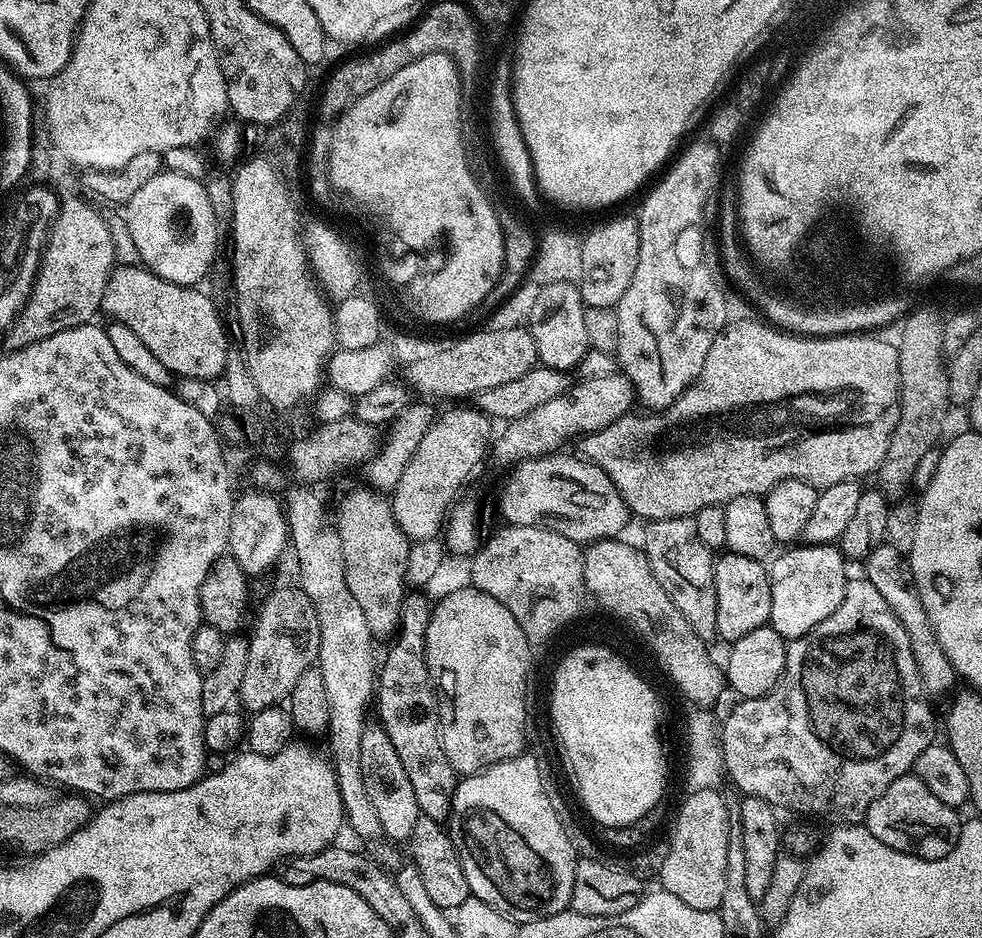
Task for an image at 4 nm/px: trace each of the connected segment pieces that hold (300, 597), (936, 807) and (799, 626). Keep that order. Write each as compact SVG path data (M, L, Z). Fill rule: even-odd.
M282 586L265 598L248 645L249 657L246 660L245 677L239 687L238 702L251 714L283 703L300 676L319 659L321 630L313 603L302 588Z
M909 774L890 782L882 794L868 807L866 813L866 827L878 842L886 842L894 850L902 854L917 856L923 860L937 860L958 842L961 813L957 809L946 806L929 790L926 782L922 782L914 774Z
M836 544L792 546L789 552L777 555L768 568L770 578L770 618L768 624L785 641L805 636L818 622L826 622L844 597L846 561ZM800 547L800 548L796 548ZM773 563L773 564L772 564Z

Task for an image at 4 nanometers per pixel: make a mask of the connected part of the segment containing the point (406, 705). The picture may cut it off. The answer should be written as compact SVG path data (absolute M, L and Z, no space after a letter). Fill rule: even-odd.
M412 594L405 597L400 611L400 627L394 637L388 657L383 657L378 668L378 679L374 685L374 712L383 724L390 742L394 742L394 754L402 758L410 786L414 786L414 802L426 818L444 822L452 814L452 799L456 793L458 773L450 766L446 750L440 741L440 714L438 696L428 676L424 661L424 634L432 609L428 596Z

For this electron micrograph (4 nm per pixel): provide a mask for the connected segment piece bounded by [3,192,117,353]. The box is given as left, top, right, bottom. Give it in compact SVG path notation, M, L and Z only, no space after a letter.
M68 192L59 197L59 212L51 222L47 241L40 253L35 279L22 307L3 337L5 353L17 352L42 338L62 330L93 323L101 311L100 303L108 275L117 263L116 247L108 230L107 219L92 204Z

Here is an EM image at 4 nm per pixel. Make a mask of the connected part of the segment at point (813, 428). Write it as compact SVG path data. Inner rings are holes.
M735 320L725 324L718 338L714 338L714 346L710 346L710 351L706 353L706 362L702 362L698 378L669 408L663 409L659 414L644 414L648 416L623 416L601 432L593 432L583 437L583 455L612 479L614 486L628 503L628 511L633 517L641 516L644 522L683 516L692 518L698 510L706 506L723 506L739 496L763 497L783 480L801 480L817 490L829 488L834 486L834 482L864 478L867 472L875 473L882 458L886 458L886 446L900 417L900 375L896 344L893 341L879 340L880 336L876 334L805 338L779 331L760 320L760 324L756 320Z

